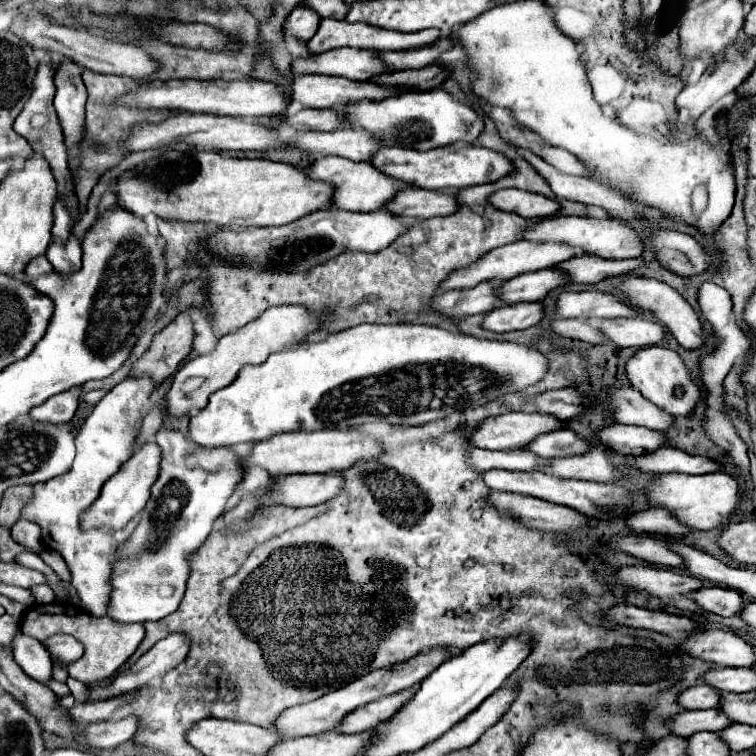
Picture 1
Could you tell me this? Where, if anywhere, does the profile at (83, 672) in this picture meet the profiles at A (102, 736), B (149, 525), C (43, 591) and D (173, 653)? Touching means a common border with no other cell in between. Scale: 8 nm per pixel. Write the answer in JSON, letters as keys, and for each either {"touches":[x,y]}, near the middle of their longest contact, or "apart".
{"A":"apart","B":{"touches":[123,622]},"C":{"touches":[47,603]},"D":{"touches":[106,682]}}

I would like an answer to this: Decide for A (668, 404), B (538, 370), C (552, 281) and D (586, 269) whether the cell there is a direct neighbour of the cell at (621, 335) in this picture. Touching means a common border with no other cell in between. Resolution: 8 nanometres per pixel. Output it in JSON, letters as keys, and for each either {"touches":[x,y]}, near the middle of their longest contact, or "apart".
{"A":{"touches":[649,346]},"B":"apart","C":"apart","D":"apart"}

